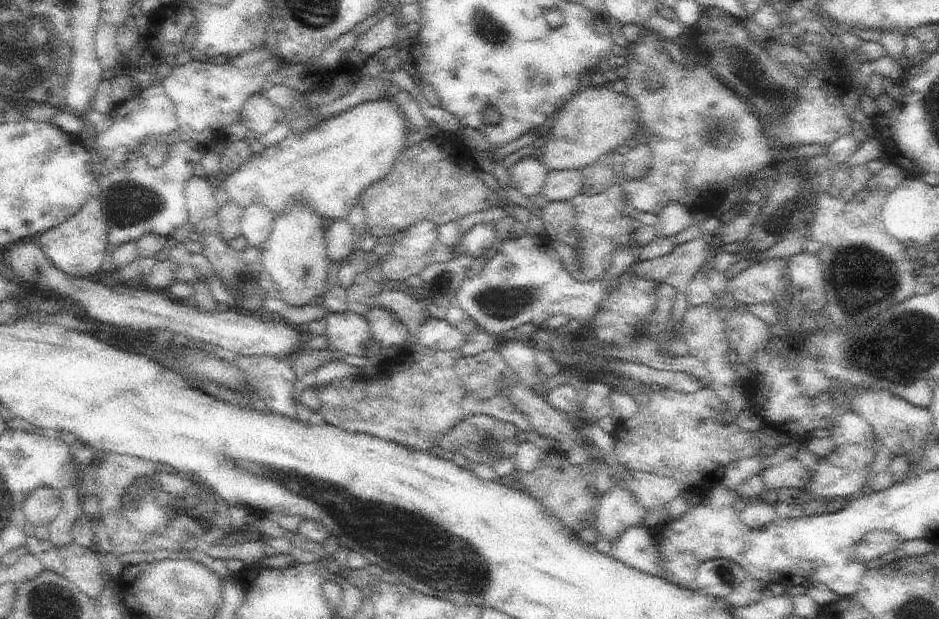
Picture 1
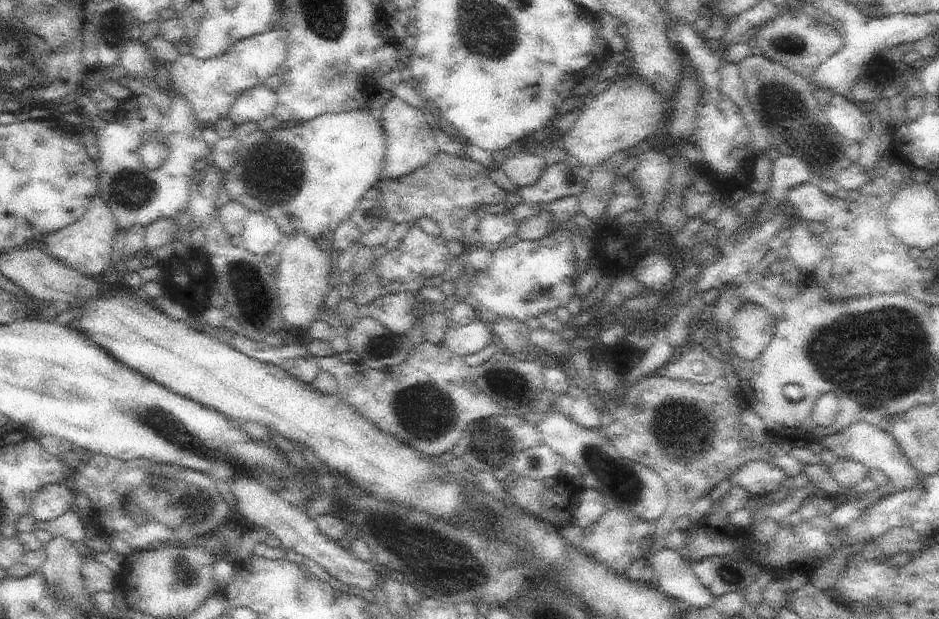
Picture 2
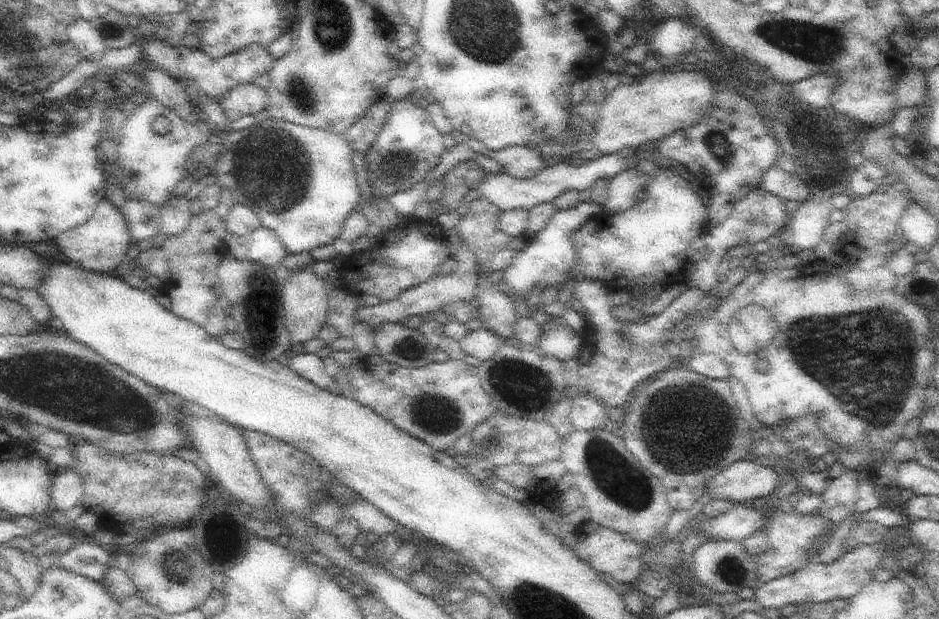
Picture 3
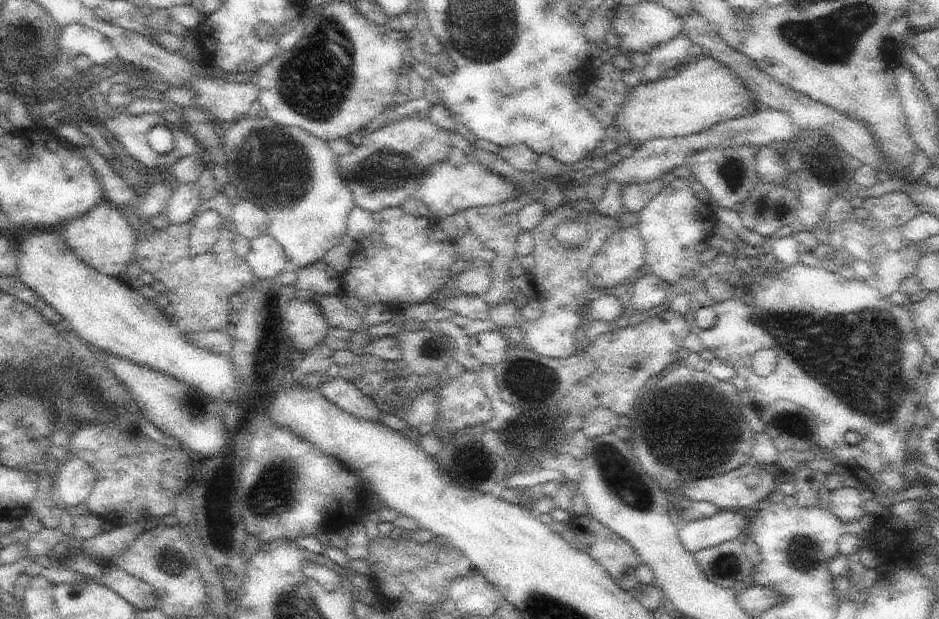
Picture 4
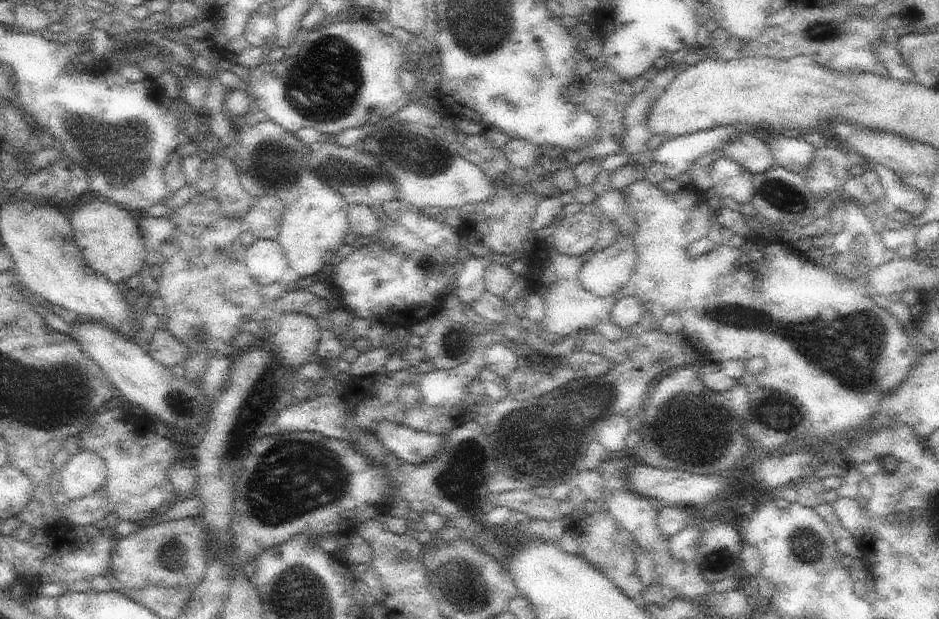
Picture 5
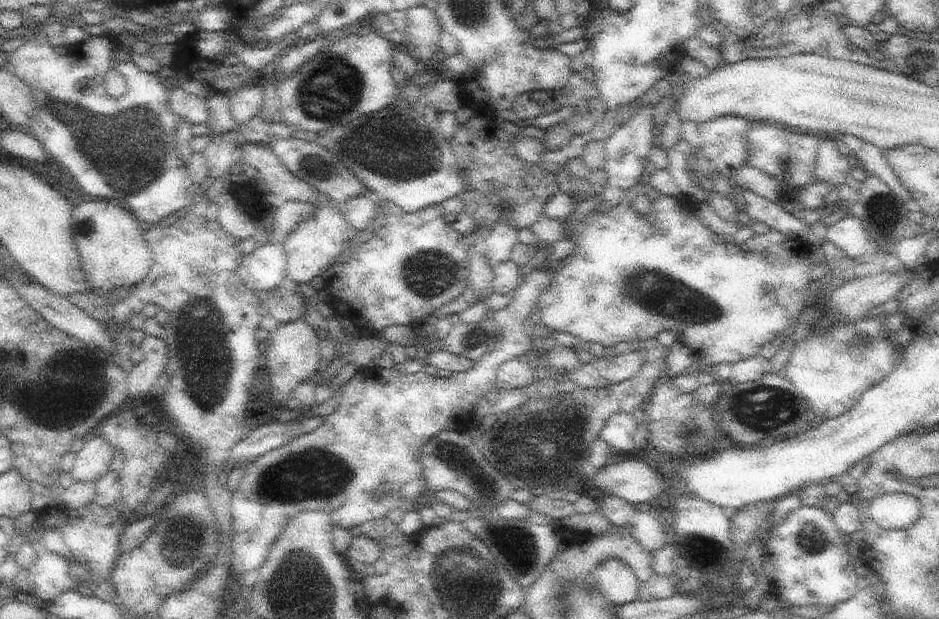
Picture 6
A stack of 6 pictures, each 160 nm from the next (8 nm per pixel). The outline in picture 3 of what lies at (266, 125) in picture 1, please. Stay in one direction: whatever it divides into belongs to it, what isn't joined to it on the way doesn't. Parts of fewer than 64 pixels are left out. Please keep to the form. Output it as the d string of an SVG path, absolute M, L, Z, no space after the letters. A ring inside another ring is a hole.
M242 83L236 85L225 97L220 97L220 103L224 114L234 122L244 115L257 115L268 104L268 93L264 88L254 83Z

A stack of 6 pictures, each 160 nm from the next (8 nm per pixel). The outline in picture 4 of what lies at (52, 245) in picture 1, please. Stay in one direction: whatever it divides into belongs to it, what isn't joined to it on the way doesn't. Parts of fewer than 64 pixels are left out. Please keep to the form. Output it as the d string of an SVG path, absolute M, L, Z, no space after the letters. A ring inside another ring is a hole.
M112 201L100 202L86 214L75 218L65 227L64 238L70 248L101 273L125 278L126 266L137 257L137 225Z

